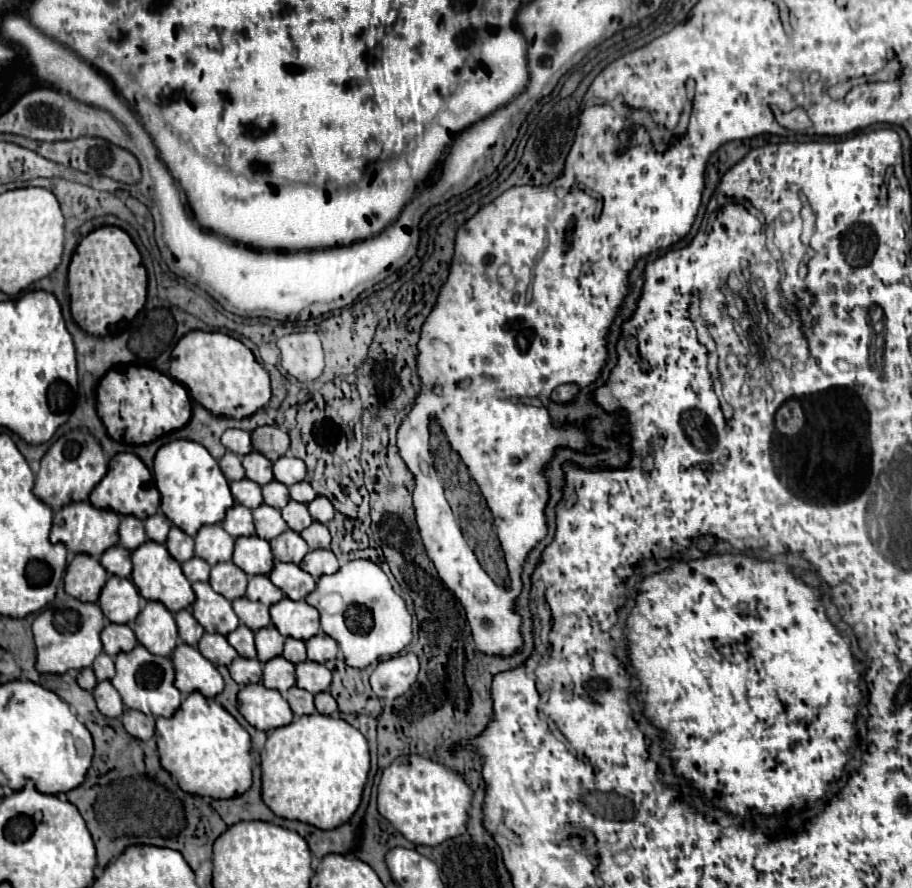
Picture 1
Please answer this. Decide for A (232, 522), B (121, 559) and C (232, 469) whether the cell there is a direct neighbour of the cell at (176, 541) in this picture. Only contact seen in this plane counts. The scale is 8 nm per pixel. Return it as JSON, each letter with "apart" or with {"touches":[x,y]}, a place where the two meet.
{"A":"apart","B":"apart","C":"apart"}

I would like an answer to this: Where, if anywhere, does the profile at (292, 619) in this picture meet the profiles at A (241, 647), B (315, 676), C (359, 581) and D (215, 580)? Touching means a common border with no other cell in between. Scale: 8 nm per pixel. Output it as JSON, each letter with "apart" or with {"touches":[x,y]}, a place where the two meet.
{"A":"apart","B":"apart","C":{"touches":[316,610]},"D":"apart"}

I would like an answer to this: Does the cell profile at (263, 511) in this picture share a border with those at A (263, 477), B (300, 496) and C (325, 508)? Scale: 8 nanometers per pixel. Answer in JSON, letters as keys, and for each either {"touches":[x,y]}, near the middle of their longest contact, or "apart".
{"A":"apart","B":"apart","C":"apart"}

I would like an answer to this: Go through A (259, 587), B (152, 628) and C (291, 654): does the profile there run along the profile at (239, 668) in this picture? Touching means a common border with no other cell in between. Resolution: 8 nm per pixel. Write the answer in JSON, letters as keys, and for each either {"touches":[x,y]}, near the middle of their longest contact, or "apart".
{"A":"apart","B":"apart","C":"apart"}

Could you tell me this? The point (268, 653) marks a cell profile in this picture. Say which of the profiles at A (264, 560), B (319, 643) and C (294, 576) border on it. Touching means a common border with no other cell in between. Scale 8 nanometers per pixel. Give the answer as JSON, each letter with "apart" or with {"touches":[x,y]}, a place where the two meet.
{"A":"apart","B":"apart","C":"apart"}

